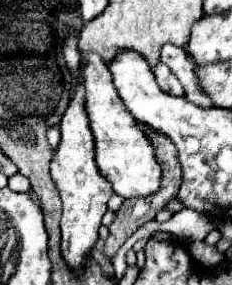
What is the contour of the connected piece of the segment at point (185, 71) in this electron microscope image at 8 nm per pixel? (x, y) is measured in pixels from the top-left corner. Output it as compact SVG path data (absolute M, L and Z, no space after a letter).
M163 45L161 49L161 63L165 63L173 75L181 81L181 85L185 87L185 97L205 109L213 107L213 99L201 89L199 85L199 77L195 73L195 65L193 61L187 57L187 53L175 45Z

